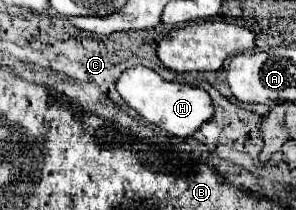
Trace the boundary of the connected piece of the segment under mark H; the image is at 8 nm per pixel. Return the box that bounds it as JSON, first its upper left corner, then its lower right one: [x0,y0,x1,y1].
[116,66,212,136]

